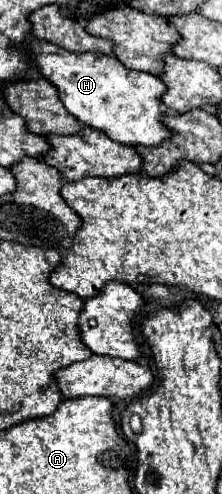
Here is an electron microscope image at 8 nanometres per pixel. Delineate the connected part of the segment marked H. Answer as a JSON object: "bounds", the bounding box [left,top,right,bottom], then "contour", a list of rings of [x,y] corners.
{"bounds":[29,39,173,147],"contour":[[[39,39],[29,41],[29,51],[35,55],[35,65],[41,75],[57,87],[67,111],[83,125],[99,129],[109,139],[131,147],[157,147],[173,137],[163,121],[165,107],[161,97],[165,95],[165,83],[159,77],[127,69],[115,55],[75,55]]]}

